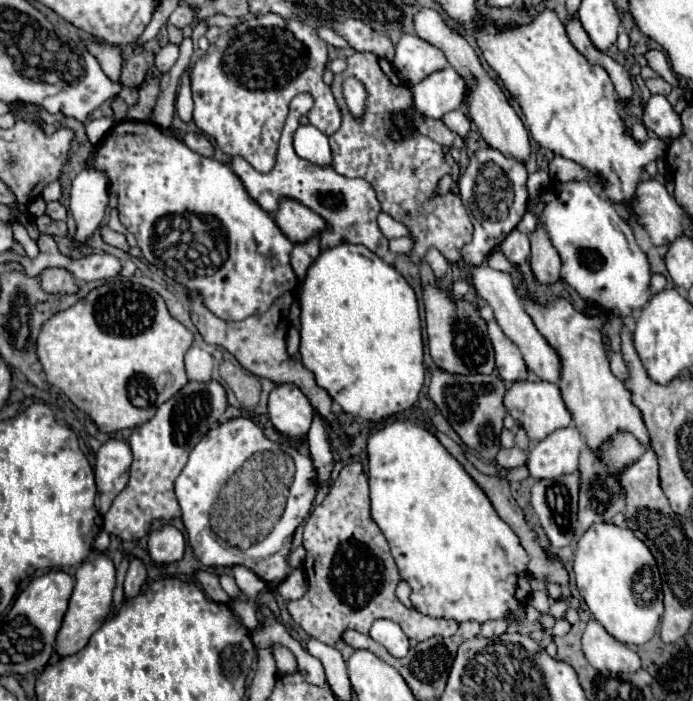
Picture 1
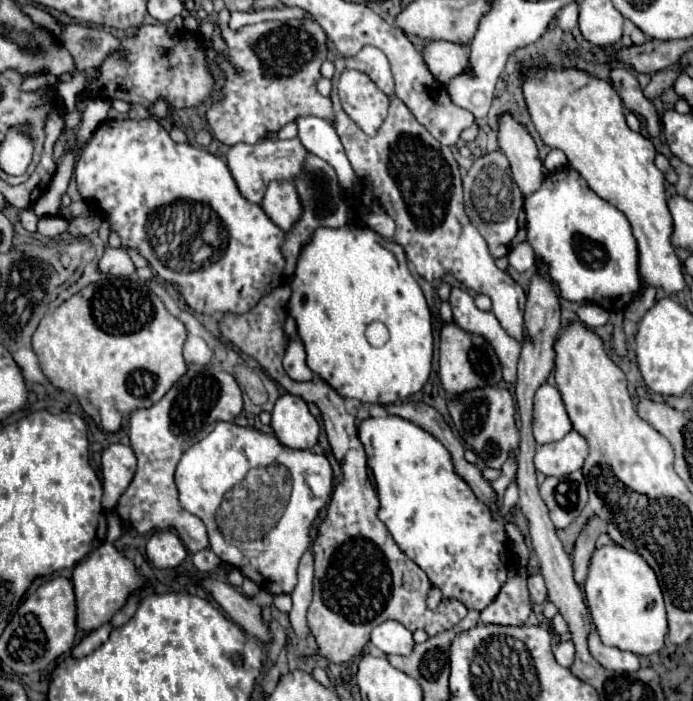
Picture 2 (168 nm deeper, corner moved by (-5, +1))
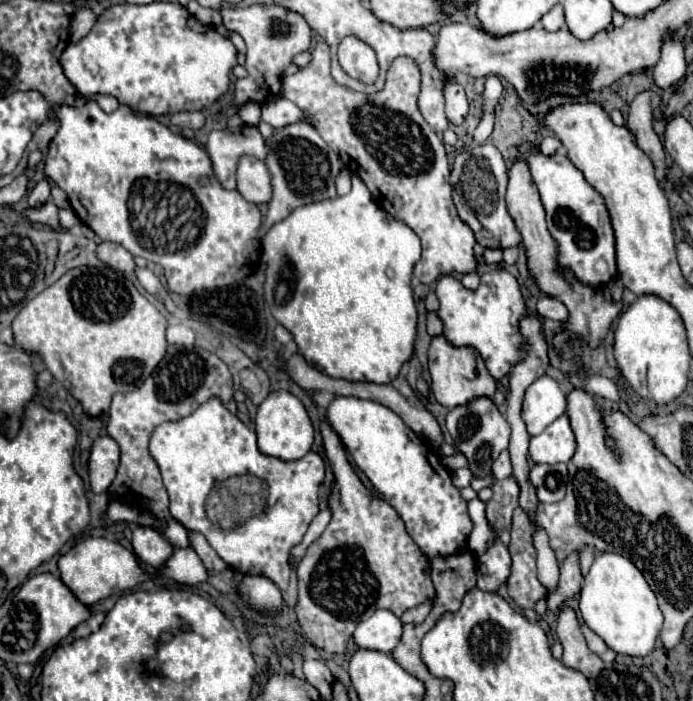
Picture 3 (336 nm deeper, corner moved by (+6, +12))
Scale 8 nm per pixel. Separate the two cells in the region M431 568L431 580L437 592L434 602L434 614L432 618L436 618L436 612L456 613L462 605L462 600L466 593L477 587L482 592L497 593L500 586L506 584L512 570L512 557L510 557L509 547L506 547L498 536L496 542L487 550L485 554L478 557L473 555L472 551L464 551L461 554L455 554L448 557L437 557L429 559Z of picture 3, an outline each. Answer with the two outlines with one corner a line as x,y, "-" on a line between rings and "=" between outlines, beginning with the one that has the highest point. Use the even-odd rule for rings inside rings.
498,536
485,554
475,557
476,587
482,592
497,593
506,584
512,570
512,557
=
464,551
461,554
455,554
448,557
437,557
434,559
429,559
431,568
431,580
433,586
437,592
436,599
434,602
434,614
432,618
436,618
436,612
444,613
456,613
462,605
462,600
466,593
476,587
477,576
475,572
475,555
472,551

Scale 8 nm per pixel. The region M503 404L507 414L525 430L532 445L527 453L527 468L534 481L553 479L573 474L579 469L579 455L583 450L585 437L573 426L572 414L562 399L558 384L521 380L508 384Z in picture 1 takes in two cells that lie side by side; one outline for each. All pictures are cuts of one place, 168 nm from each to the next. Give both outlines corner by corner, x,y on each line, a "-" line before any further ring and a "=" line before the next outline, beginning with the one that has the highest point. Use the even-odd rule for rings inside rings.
521,380
508,384
503,404
507,414
510,415
518,425
525,430
528,439
532,443
538,443
544,440
551,432
560,428
566,428
573,425
572,414
562,399
562,393
558,384
540,381
531,382
530,380
=
573,425
555,430
544,440
532,443
527,453
530,477
538,481
577,472
584,445
585,437

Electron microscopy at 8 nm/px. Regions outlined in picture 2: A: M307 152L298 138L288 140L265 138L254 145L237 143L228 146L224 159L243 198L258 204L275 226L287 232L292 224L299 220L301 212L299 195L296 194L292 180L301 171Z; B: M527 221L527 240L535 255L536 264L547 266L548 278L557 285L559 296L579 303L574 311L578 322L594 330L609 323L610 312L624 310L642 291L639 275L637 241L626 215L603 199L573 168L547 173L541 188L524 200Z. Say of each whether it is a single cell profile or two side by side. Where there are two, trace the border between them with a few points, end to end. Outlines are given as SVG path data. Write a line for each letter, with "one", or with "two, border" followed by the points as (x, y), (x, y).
A: two, border (291, 182), (286, 179), (273, 179), (265, 187), (258, 203)
B: two, border (581, 304), (598, 304), (609, 312)

